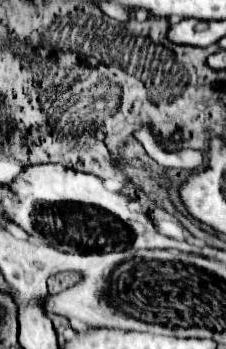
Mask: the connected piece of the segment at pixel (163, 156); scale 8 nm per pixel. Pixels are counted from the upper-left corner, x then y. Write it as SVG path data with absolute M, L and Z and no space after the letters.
M146 129L136 131L134 137L142 143L142 147L146 149L146 153L154 161L158 161L162 167L192 173L192 171L202 171L206 167L206 163L208 163L208 157L202 151L190 151L190 149L182 149L182 151L176 151L176 153L164 151Z

